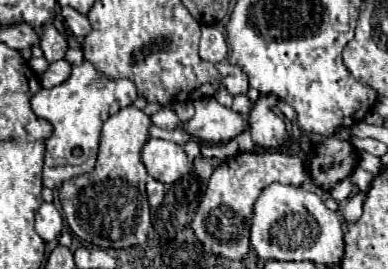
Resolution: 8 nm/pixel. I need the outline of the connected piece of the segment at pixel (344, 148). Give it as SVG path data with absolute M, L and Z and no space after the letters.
M328 138L318 146L316 156L310 160L312 182L324 192L330 192L340 180L348 178L356 166L354 148L350 142Z

